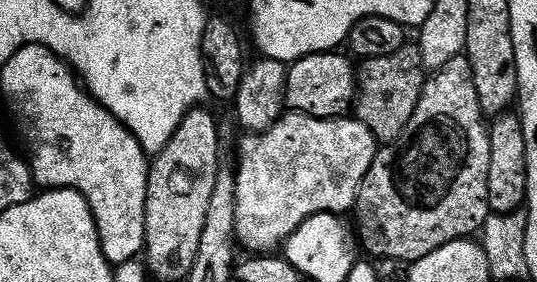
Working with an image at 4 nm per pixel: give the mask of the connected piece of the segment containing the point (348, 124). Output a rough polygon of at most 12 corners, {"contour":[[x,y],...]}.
{"contour":[[286,110],[237,151],[236,242],[345,213],[379,144]]}

